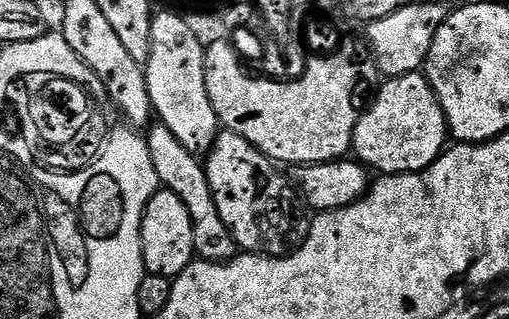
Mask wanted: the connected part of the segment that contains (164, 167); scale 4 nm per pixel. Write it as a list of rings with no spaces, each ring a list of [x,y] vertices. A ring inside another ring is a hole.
[[[161,125],[149,128],[150,135],[145,136],[148,153],[152,157],[152,165],[158,174],[158,182],[163,188],[172,193],[184,203],[184,209],[194,227],[194,253],[199,260],[212,263],[224,263],[239,254],[240,248],[230,236],[230,230],[220,221],[220,213],[214,204],[212,189],[208,185],[206,168],[195,156],[191,155],[168,129]]]

